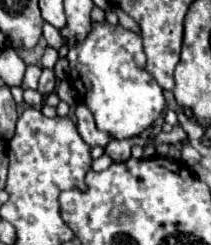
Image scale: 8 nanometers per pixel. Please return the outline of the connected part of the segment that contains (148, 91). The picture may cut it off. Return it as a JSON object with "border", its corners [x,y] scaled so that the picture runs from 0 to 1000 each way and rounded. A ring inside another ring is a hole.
{"border":[[[436,90],[427,139],[389,163],[360,171],[332,212],[322,212],[322,253],[332,253],[332,343],[351,351],[379,416],[417,433],[455,482],[455,514],[540,563],[635,563],[673,547],[692,522],[720,514],[720,498],[768,465],[787,408],[777,408],[777,367],[739,343],[730,310],[692,294],[692,220],[673,196],[673,155],[569,98],[531,106],[512,90]]]}

